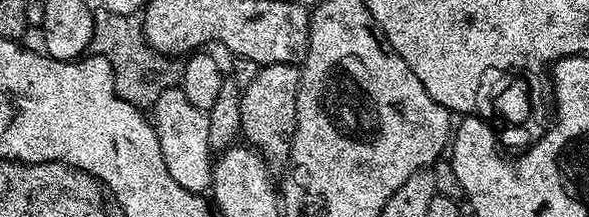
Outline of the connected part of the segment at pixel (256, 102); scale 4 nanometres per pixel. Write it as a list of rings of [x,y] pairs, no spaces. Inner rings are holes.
[[[263,65],[256,79],[241,90],[241,136],[250,148],[258,150],[271,167],[285,166],[290,160],[290,144],[296,131],[296,99],[302,74],[298,65]]]

